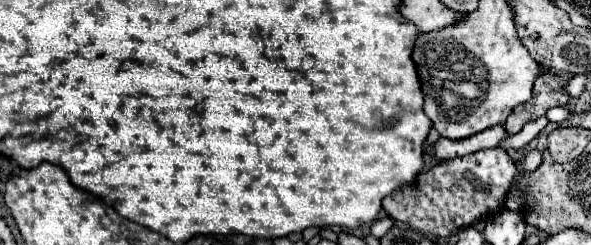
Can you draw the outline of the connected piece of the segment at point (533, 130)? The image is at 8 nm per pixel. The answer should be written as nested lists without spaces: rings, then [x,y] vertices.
[[[543,116],[543,118],[537,118],[537,120],[529,122],[519,134],[511,136],[511,140],[509,140],[509,136],[503,138],[503,140],[499,142],[499,148],[509,150],[509,148],[523,148],[523,146],[527,146],[533,138],[537,138],[537,134],[539,134],[547,124],[549,124],[549,120],[547,120],[545,116]]]

